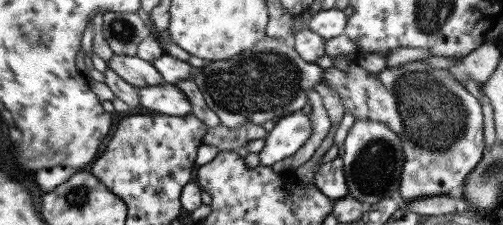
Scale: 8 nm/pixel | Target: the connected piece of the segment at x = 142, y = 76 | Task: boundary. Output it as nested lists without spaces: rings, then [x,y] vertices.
[[[115,54],[108,64],[120,78],[134,84],[139,89],[154,87],[165,84],[165,77],[153,62],[144,60],[142,57]]]

